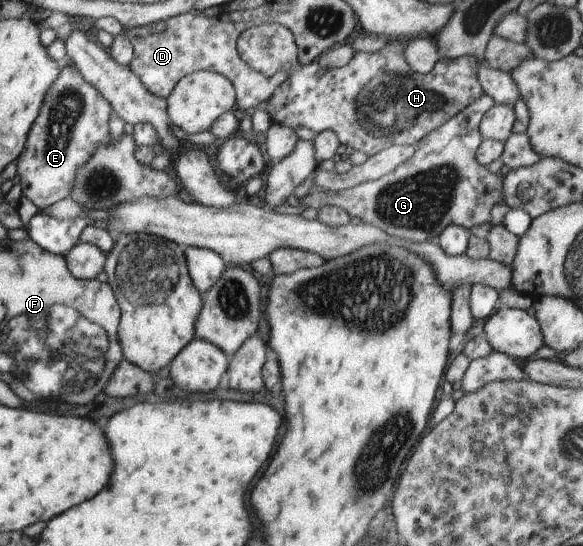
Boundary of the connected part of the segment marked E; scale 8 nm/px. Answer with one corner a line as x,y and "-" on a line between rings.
65,66
48,91
46,102
28,135
28,152
19,156
17,174
22,194
39,211
68,198
76,181
76,172
90,158
98,144
111,140
109,130
112,103
72,66

